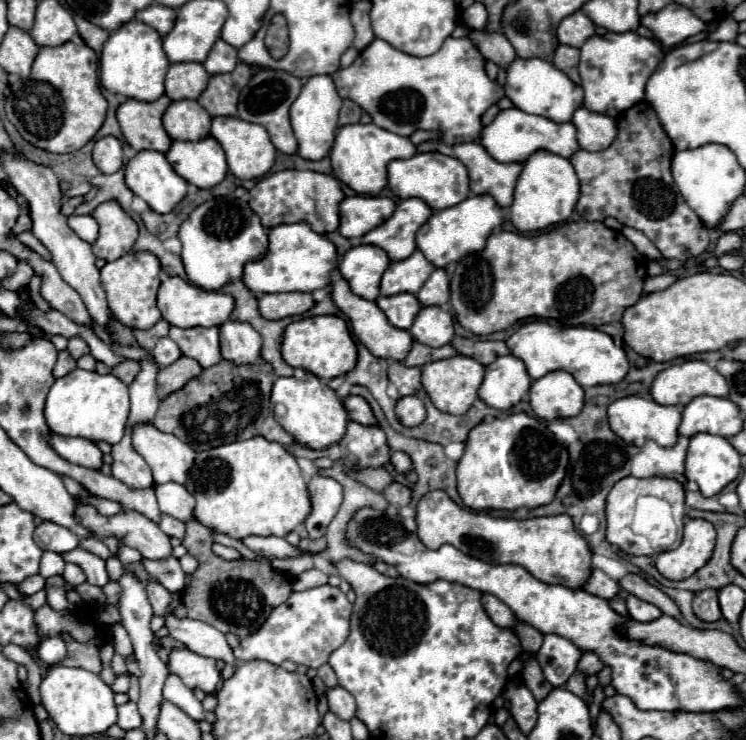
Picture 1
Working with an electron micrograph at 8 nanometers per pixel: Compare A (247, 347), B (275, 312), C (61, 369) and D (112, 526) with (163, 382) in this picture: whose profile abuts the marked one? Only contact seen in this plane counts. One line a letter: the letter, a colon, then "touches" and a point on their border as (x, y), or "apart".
A: apart
B: apart
C: apart
D: apart

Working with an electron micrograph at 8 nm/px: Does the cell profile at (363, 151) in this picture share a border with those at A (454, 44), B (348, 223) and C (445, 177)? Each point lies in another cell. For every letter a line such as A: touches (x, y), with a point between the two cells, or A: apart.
A: touches (389, 130)
B: touches (368, 194)
C: touches (395, 159)

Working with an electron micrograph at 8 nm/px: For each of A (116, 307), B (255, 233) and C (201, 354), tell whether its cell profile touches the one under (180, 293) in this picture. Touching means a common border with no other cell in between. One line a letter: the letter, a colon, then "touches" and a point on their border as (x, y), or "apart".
A: touches (156, 298)
B: touches (201, 287)
C: touches (194, 326)

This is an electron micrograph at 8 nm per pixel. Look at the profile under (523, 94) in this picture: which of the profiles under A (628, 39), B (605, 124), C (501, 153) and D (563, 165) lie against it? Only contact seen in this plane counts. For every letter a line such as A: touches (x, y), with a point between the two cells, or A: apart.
A: touches (583, 93)
B: touches (575, 111)
C: touches (541, 115)
D: apart

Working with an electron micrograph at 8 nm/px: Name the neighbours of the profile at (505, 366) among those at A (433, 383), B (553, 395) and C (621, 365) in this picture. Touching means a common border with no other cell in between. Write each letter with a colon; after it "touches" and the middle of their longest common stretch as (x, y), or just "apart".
A: touches (481, 383)
B: touches (529, 389)
C: touches (524, 365)

